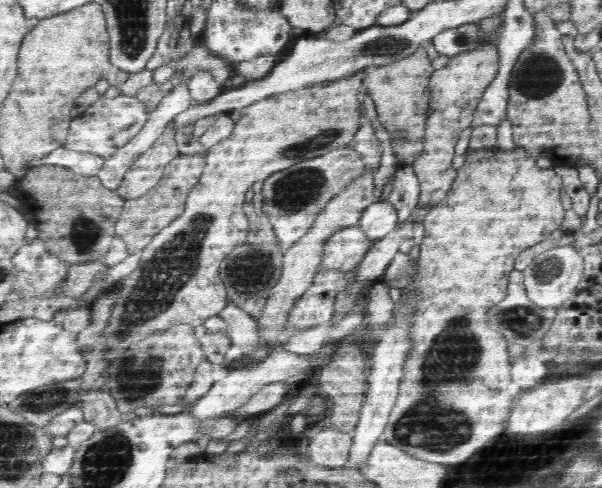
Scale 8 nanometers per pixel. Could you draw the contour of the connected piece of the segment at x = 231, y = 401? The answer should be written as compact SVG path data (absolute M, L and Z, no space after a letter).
M325 345L325 347L321 348L321 351L315 355L315 363L313 363L309 355L307 355L307 357L301 357L301 355L297 357L295 353L273 351L265 361L261 361L261 363L257 363L257 365L253 365L253 367L247 367L247 369L239 369L239 371L235 369L235 371L231 371L223 381L217 381L205 397L199 397L199 401L191 407L189 414L193 415L193 417L197 417L197 419L205 419L205 417L215 417L215 419L219 419L218 417L227 416L229 411L233 411L233 409L245 405L245 403L249 401L249 397L253 397L257 391L261 391L267 383L285 381L285 379L289 379L289 377L295 377L295 375L303 373L303 371L309 369L309 367L317 367L317 365L321 365L321 363L325 363L325 361L329 359L329 353L331 353L331 345Z

